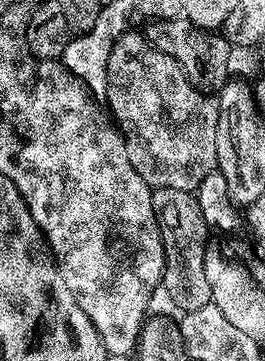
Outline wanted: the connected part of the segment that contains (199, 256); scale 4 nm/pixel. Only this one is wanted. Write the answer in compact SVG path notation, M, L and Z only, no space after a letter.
M156 188L152 191L151 201L157 218L163 247L163 283L164 292L179 307L180 313L201 310L201 306L211 303L209 278L205 278L205 254L209 251L207 232L209 226L199 209L199 201L185 190Z

